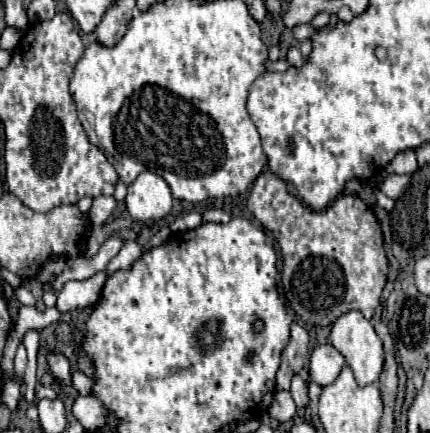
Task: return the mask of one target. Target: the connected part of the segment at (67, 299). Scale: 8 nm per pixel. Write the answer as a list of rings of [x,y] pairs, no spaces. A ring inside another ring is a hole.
[[[98,273],[88,281],[66,281],[60,295],[58,295],[58,309],[62,313],[78,309],[78,307],[88,307],[96,305],[98,293],[106,281],[106,273]]]

